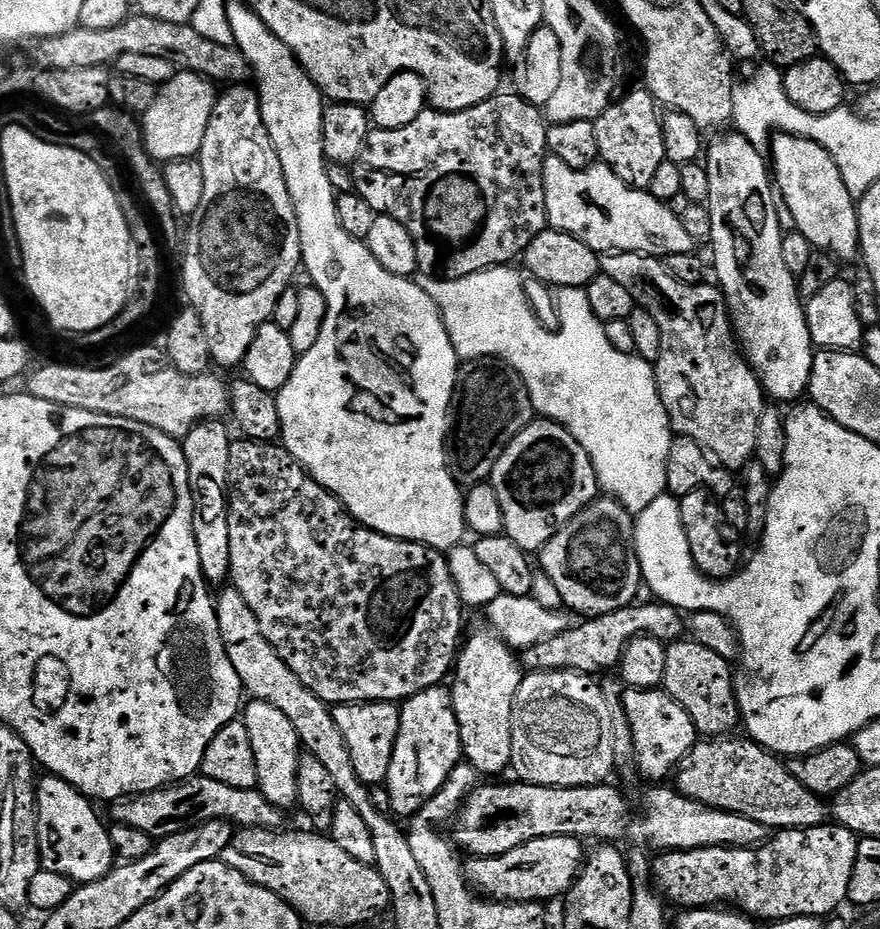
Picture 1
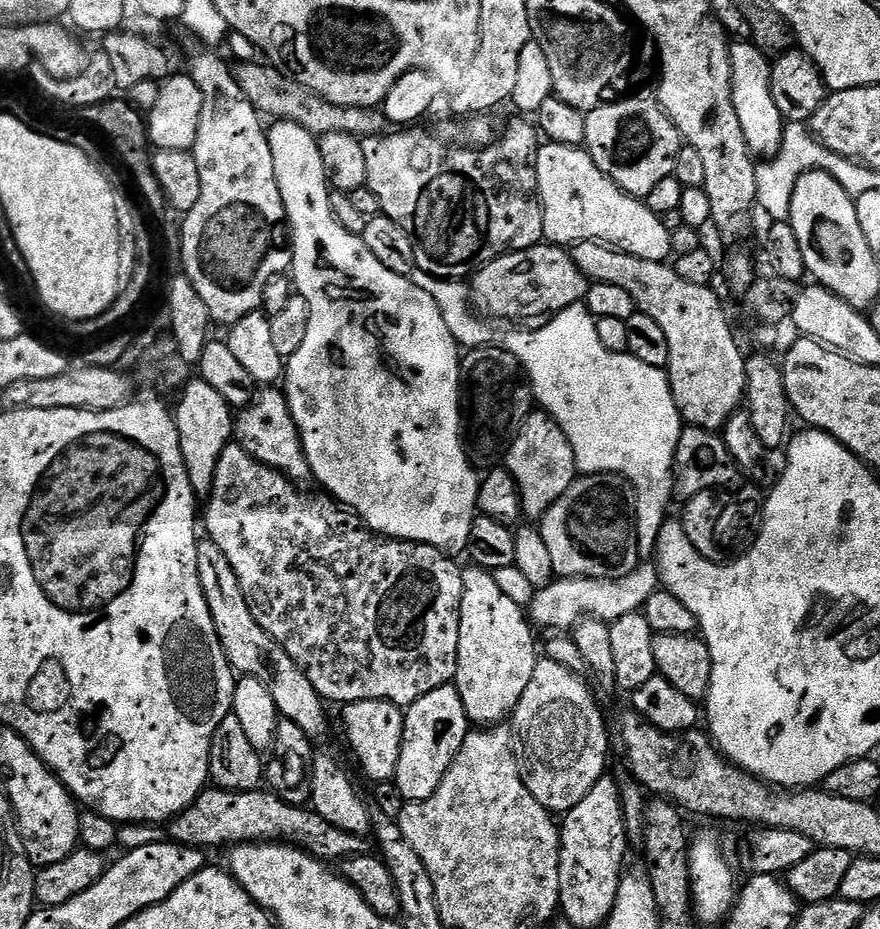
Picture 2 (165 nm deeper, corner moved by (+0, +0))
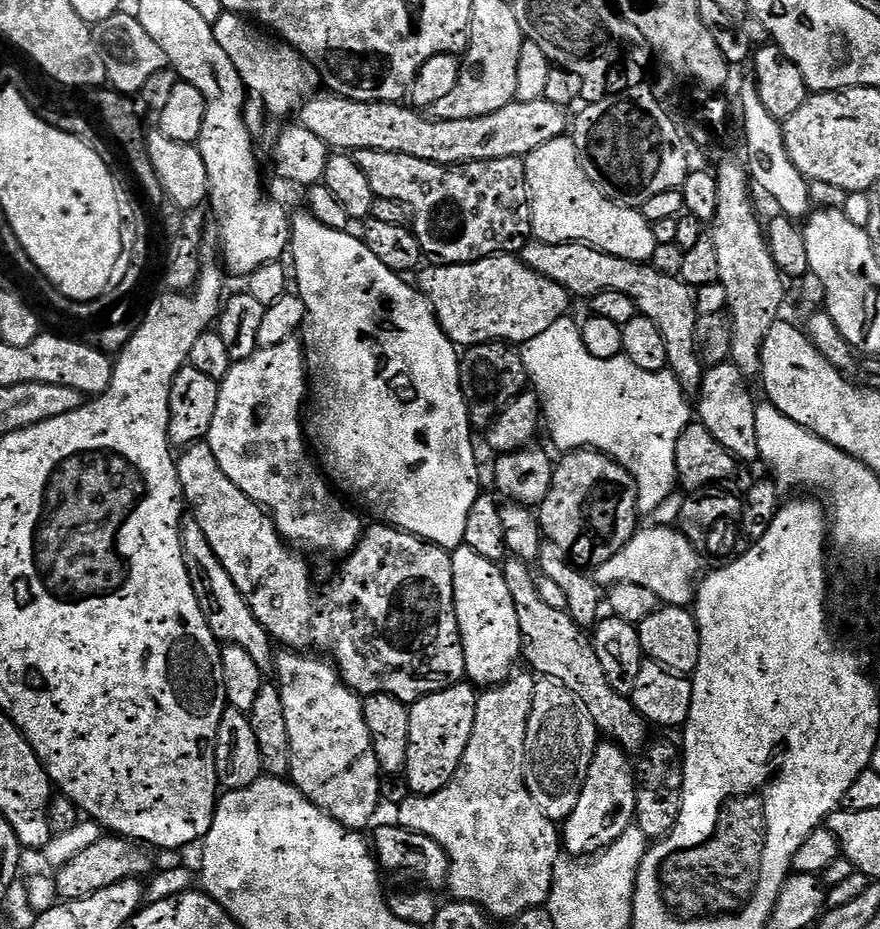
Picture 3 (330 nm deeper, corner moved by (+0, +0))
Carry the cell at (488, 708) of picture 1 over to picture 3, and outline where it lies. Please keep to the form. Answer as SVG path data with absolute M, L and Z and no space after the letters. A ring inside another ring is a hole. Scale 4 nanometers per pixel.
M463 546L455 549L451 557L454 606L464 651L464 675L476 686L502 684L513 675L515 664L521 663L524 650L518 610L514 610L514 598L506 587L504 569L497 561L482 558L482 554Z

